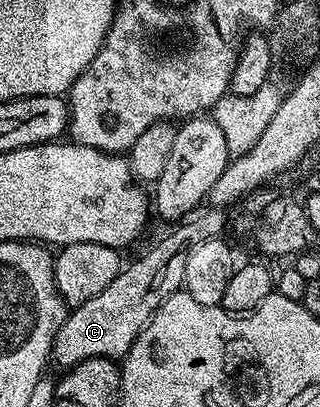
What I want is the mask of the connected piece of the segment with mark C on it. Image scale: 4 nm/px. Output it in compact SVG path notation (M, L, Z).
M203 208L194 216L180 221L171 228L156 246L151 246L136 262L128 261L123 269L98 296L74 307L61 324L51 345L50 361L62 368L70 368L90 358L126 358L137 336L149 324L149 320L161 308L170 294L180 293L185 276L185 262L194 245L210 238L220 237L229 226L228 211L223 208Z

